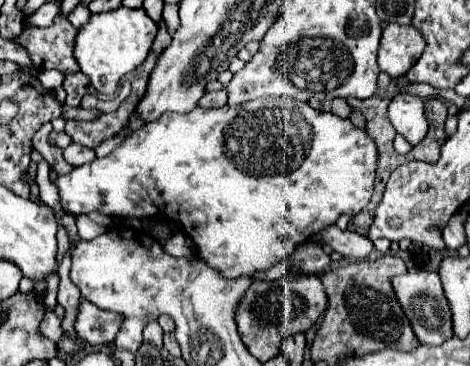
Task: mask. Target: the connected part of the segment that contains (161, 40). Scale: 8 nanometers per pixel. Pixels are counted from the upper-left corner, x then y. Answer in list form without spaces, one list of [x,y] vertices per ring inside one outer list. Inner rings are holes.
[[[162,20],[159,24],[159,33],[157,33],[155,43],[153,43],[153,51],[159,55],[159,53],[169,45],[169,43],[171,43],[171,35],[169,35],[166,23]]]

